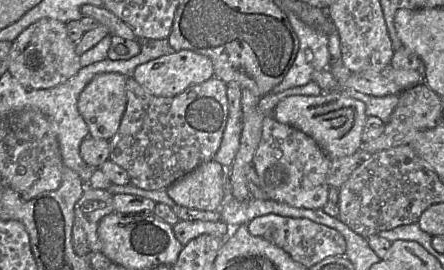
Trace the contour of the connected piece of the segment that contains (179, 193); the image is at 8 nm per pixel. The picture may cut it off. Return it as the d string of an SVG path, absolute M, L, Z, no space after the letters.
M215 160L203 163L170 185L166 192L177 205L219 210L224 202L224 166Z

